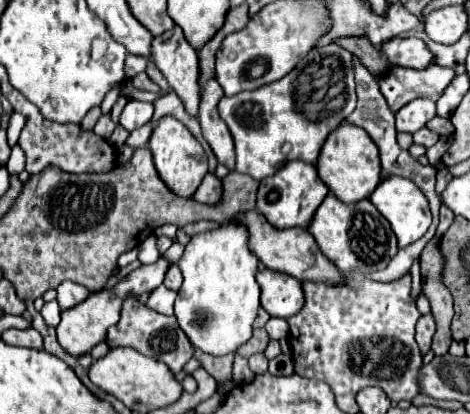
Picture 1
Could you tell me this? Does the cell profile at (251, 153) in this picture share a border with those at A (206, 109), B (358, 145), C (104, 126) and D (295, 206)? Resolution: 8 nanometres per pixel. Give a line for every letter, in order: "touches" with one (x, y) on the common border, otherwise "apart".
A: touches (229, 131)
B: touches (326, 138)
C: apart
D: touches (286, 163)

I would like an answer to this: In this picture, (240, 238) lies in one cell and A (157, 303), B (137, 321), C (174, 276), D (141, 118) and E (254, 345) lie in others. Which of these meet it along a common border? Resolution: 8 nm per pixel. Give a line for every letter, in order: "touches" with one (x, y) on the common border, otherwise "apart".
A: touches (174, 304)
B: touches (184, 332)
C: touches (182, 276)
D: apart
E: touches (245, 342)

